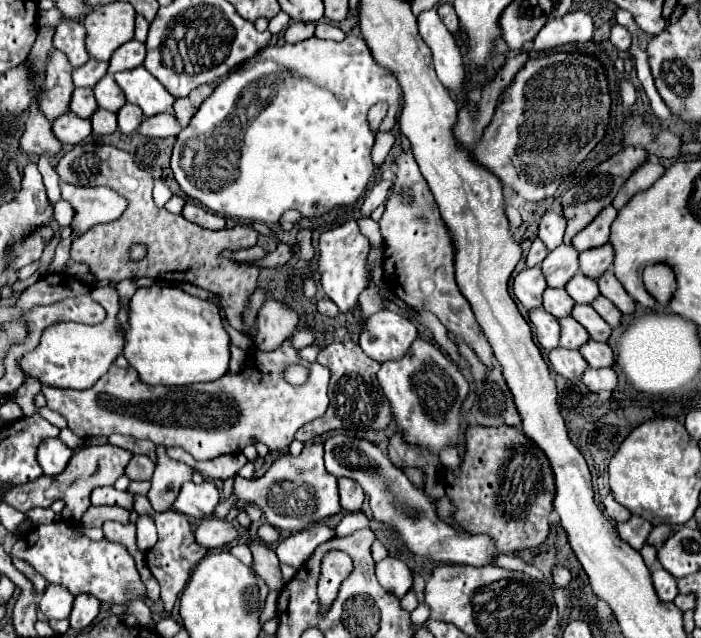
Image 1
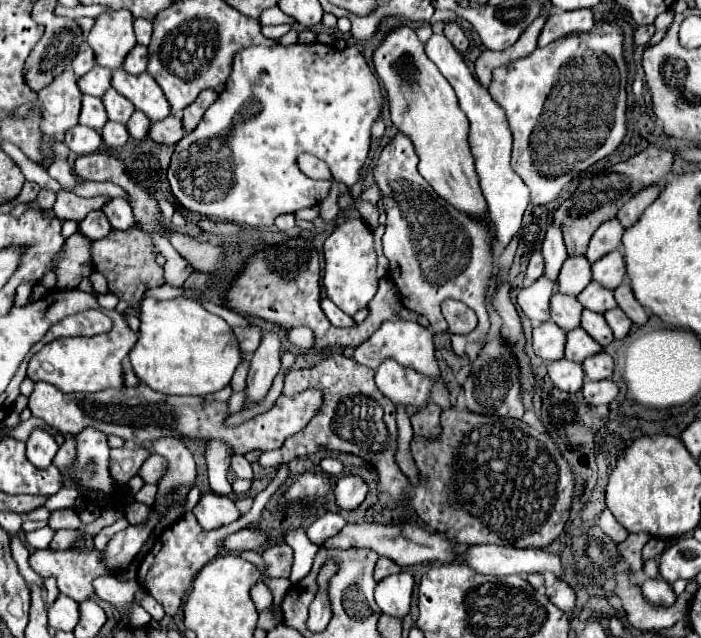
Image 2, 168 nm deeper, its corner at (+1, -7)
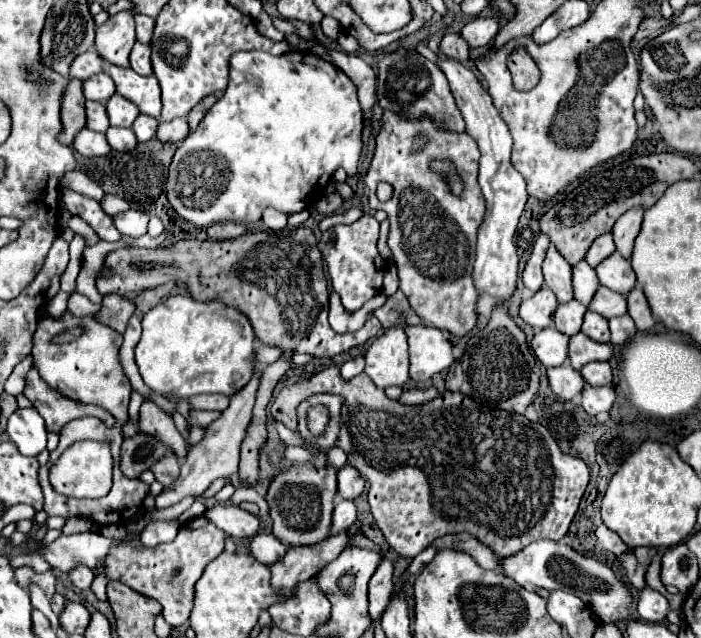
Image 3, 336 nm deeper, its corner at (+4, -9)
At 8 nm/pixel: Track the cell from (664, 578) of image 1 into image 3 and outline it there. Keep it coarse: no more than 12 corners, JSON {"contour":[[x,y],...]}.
{"contour":[[648,585],[638,593],[644,621],[664,621],[668,599]]}

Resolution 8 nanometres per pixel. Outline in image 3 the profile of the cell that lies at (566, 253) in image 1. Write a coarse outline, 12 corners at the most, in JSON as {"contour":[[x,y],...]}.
{"contour":[[586,261],[572,267],[574,299],[590,303],[600,287]]}

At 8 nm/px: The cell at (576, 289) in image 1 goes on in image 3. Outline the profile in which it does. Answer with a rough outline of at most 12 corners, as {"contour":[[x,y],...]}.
{"contour":[[598,287],[588,309],[606,319],[626,313],[626,297]]}

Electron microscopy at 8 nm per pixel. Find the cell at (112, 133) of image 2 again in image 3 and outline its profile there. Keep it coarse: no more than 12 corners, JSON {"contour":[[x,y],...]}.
{"contour":[[132,129],[106,131],[106,139],[114,151],[132,151],[136,137]]}

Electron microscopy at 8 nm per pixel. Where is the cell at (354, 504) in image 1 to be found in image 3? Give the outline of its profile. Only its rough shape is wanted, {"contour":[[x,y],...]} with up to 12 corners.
{"contour":[[352,467],[338,469],[338,495],[358,499],[364,491],[362,475]]}

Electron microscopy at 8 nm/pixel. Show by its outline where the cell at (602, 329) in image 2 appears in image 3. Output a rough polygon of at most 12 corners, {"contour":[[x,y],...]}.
{"contour":[[586,311],[582,333],[610,343],[608,319]]}

